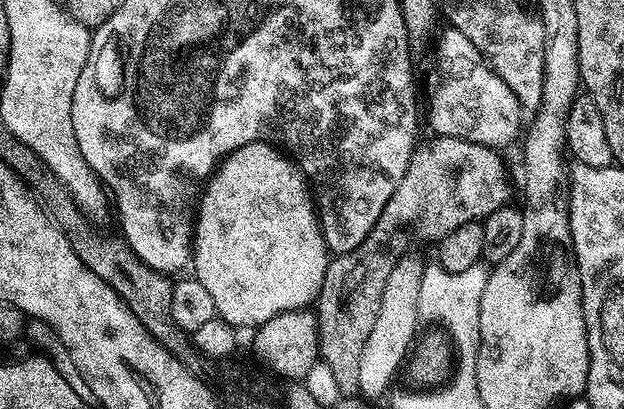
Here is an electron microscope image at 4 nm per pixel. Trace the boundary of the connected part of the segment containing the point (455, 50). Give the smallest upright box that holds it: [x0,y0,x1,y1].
[428,26,522,150]

